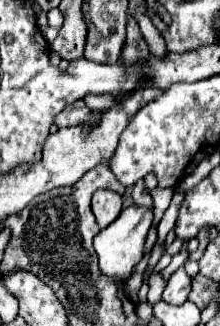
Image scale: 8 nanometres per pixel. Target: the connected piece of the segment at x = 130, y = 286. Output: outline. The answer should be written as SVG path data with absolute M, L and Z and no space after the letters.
M147 252L141 259L141 261L136 265L135 271L132 276L125 282L125 292L127 296L133 303L138 302L138 291L142 285L143 273L147 267L148 261L151 256L151 252Z

